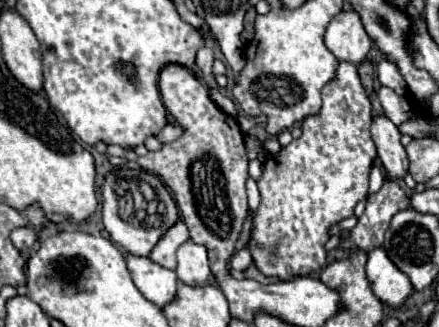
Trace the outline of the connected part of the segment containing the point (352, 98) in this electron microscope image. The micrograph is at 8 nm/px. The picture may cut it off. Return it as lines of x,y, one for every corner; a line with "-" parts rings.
340,62
338,76
322,90
322,110
316,116
308,116
302,124
302,136
292,140
278,154
266,156
262,164
262,176
256,180
260,190
260,206
252,214
250,254
254,266
268,278
292,280
296,276
308,276
326,266
326,242
330,228
354,214
354,206
368,196
368,174
376,158
376,146
370,138
372,108
366,96
358,68
352,62

